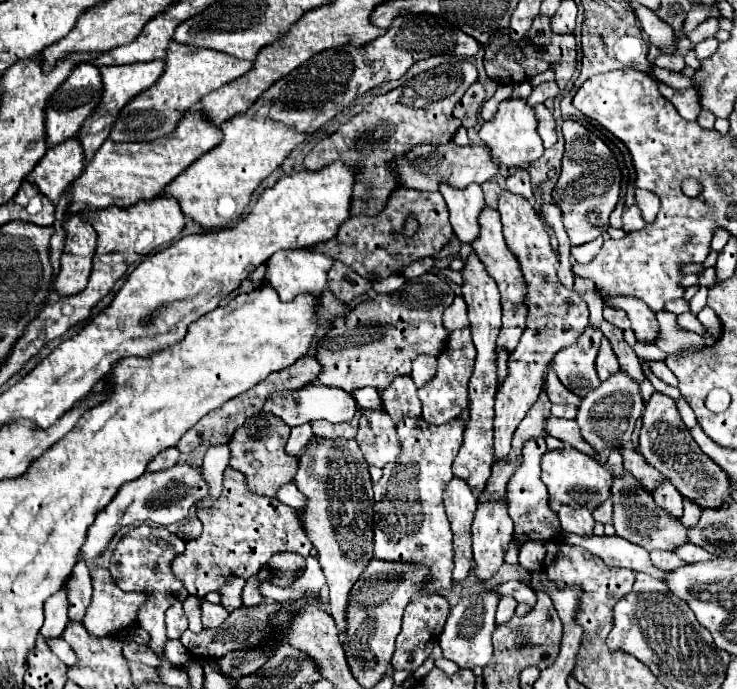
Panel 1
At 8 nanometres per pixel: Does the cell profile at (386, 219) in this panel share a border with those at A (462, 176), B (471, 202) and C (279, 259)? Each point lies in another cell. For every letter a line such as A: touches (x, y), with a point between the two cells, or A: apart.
A: touches (418, 189)
B: touches (447, 209)
C: touches (323, 253)

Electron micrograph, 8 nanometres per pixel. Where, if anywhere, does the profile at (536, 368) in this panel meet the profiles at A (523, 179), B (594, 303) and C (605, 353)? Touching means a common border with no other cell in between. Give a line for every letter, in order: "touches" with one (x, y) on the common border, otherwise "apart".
A: touches (518, 194)
B: touches (587, 307)
C: apart

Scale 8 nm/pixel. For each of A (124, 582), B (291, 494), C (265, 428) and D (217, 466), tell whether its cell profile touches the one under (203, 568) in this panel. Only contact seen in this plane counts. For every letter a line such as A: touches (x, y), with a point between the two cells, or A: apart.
A: touches (176, 575)
B: touches (284, 503)
C: touches (247, 486)
D: touches (219, 494)

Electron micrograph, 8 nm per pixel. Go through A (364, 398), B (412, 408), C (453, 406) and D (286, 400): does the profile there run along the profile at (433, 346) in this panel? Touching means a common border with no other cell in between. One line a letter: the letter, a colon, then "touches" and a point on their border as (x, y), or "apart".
A: touches (367, 386)
B: touches (393, 380)
C: touches (444, 345)
D: touches (334, 386)

